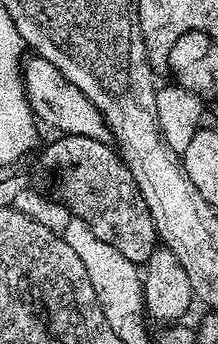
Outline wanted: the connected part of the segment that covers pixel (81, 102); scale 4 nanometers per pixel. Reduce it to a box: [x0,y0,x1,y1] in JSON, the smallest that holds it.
[22,54,112,144]

